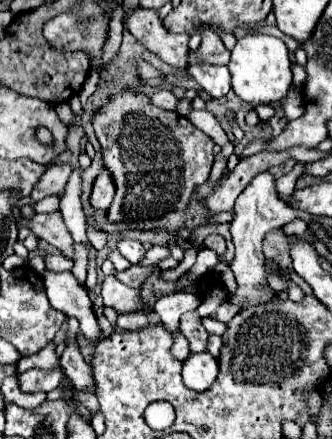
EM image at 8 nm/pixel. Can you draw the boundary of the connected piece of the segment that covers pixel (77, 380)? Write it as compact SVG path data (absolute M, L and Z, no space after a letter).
M68 317L67 350L61 356L61 368L65 376L71 380L75 390L79 392L91 392L95 394L97 382L93 378L93 368L83 360L77 344L75 344L75 332L79 330L79 322L74 317Z

